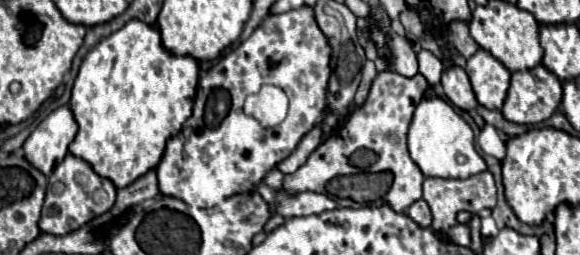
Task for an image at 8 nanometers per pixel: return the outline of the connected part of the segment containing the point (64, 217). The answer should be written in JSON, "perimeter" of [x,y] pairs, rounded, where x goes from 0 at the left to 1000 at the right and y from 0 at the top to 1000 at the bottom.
{"perimeter":[[[114,608],[114,624],[83,694],[83,741],[66,890],[69,906],[86,922],[124,914],[141,882],[155,875],[159,859],[186,835],[197,812],[197,788],[200,788],[200,733],[193,725],[193,710],[166,686],[148,631],[128,608]]]}

